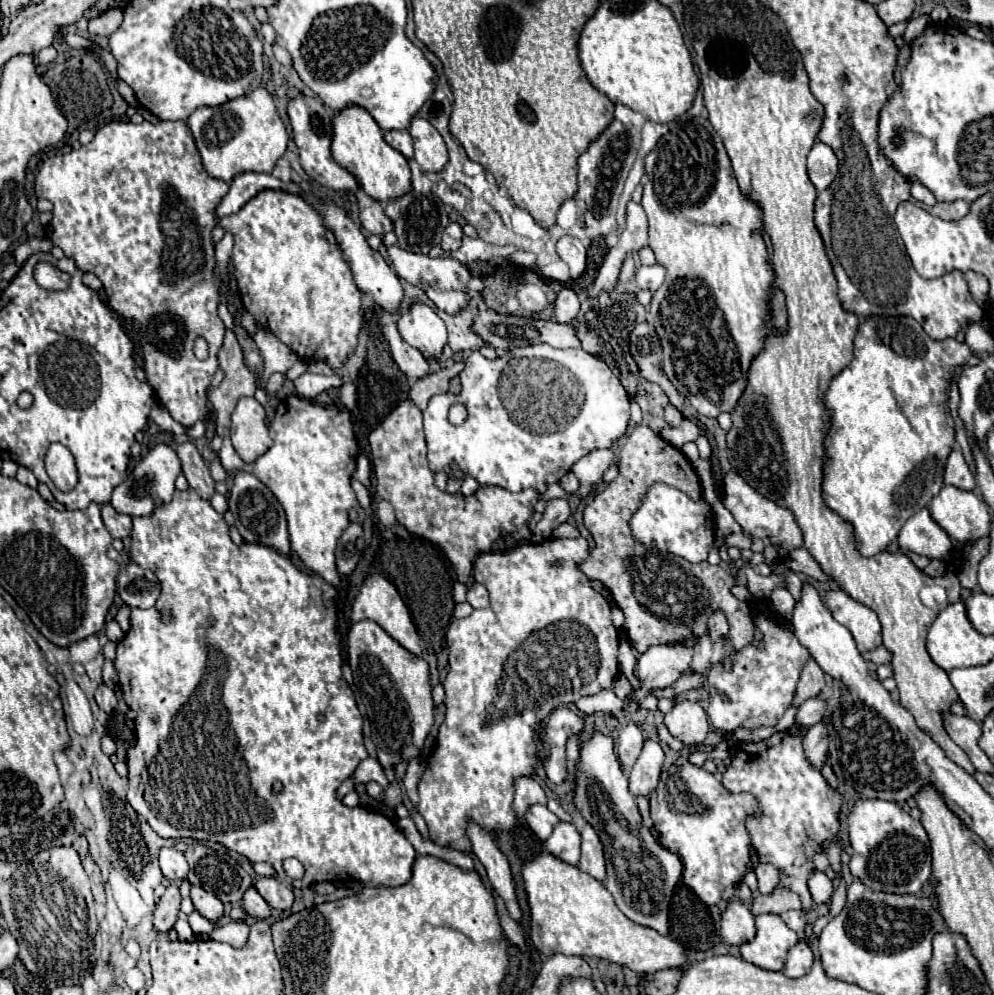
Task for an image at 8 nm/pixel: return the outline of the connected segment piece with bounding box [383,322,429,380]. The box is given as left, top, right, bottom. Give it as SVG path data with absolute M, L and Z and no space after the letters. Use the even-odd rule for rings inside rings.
M389 322L383 326L383 336L389 344L389 350L391 350L391 356L393 360L397 362L397 366L409 376L409 380L419 380L423 376L427 376L427 360L425 356L417 350L417 348L411 348L399 334L397 330L397 324L395 322Z

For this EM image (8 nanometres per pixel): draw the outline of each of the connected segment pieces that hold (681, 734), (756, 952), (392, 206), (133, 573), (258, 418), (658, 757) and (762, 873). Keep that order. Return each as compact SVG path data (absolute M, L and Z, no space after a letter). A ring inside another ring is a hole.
M679 700L671 712L665 714L663 720L673 734L673 738L681 740L685 746L701 744L709 732L709 720L699 702Z
M761 914L755 922L757 936L751 942L741 944L741 956L763 970L783 970L789 948L799 942L797 934L775 914Z
M407 192L401 198L389 200L385 206L385 214L393 218L395 224L395 234L399 238L399 246L407 252L417 252L417 254L429 254L429 250L439 244L441 234L445 226L449 224L447 212L443 202L435 194L417 194L417 192Z
M129 562L117 576L117 592L127 606L153 608L159 598L161 586L151 570Z
M241 398L231 416L231 440L237 454L247 462L255 462L273 444L267 434L265 410L255 398Z
M647 740L629 770L629 790L633 796L649 796L659 782L665 752L657 740Z
M757 864L755 866L755 874L757 874L757 880L759 880L759 892L761 894L771 894L773 888L777 886L777 868L773 866L765 866L765 864Z

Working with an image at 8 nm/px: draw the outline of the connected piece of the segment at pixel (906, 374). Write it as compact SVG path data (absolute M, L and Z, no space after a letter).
M895 316L895 318L865 318L857 330L855 336L855 356L851 360L851 364L831 380L827 392L825 392L825 404L831 410L831 420L833 426L825 438L825 468L823 468L823 498L827 502L829 508L833 508L839 516L845 516L847 522L851 522L855 526L855 538L857 538L857 548L863 556L873 556L881 550L885 550L893 538L897 540L897 534L901 530L901 526L909 520L909 516L913 516L917 510L921 510L923 506L927 506L933 496L939 494L941 486L943 486L943 470L945 470L945 462L949 452L953 450L955 444L955 428L953 428L953 418L949 414L949 388L951 388L951 380L957 376L957 370L961 370L961 366L969 362L977 362L977 356L973 354L973 350L965 344L965 342L957 342L955 338L945 338L945 340L931 340L923 328L909 316Z

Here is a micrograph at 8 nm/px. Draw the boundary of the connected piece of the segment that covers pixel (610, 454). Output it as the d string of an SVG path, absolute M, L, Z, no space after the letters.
M611 448L605 450L593 450L593 454L581 458L573 466L573 474L579 480L577 494L581 498L587 498L593 490L597 490L603 484L603 474L609 470L609 466L615 464L615 452Z

